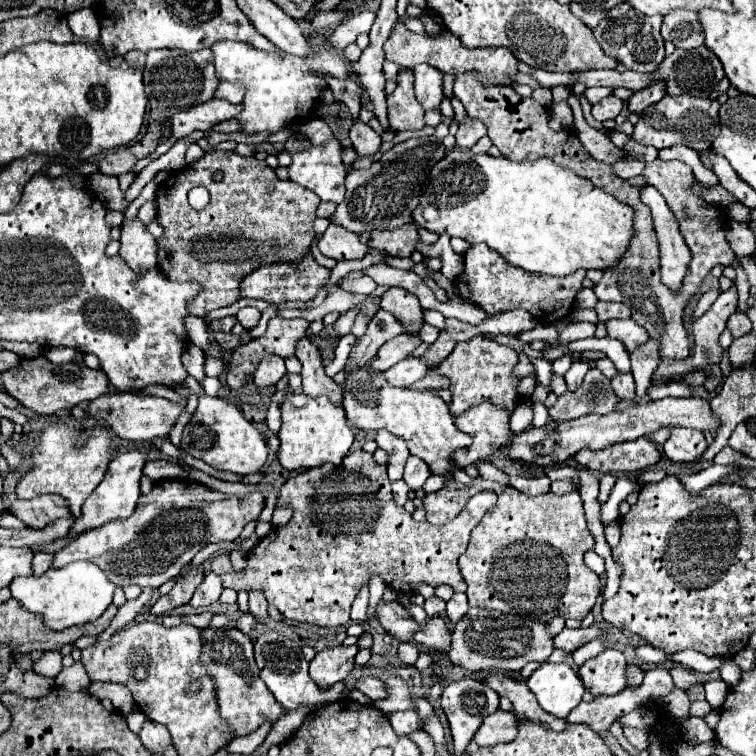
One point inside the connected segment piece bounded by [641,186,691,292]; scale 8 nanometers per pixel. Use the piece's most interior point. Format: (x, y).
(675, 257)

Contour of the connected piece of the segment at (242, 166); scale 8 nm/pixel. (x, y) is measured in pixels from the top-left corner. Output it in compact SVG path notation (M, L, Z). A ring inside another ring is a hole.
M211 150L195 164L185 166L183 170L171 172L165 182L159 184L155 204L157 204L157 222L163 226L165 234L157 240L157 268L175 282L199 282L201 290L187 304L189 312L193 316L205 316L207 312L223 306L231 306L237 302L239 296L239 284L241 280L251 274L253 270L267 266L267 264L299 264L305 254L309 252L309 246L315 238L313 220L315 210L321 200L317 200L317 194L291 182L291 180L279 180L275 170L269 168L263 160L257 160L253 156L239 156L237 152L223 152L223 150ZM221 172L223 180L215 182L213 174ZM195 186L205 186L211 192L211 200L203 210L193 210L187 202L187 194Z

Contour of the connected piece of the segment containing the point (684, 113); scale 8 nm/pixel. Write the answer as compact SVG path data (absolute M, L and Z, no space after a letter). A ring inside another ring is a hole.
M687 94L665 96L663 100L659 100L657 104L653 104L651 108L647 108L641 114L639 122L635 124L633 140L655 146L657 150L669 148L675 144L685 144L697 152L709 150L713 140L719 136L719 108L721 108L721 104L717 100L709 100L709 98L695 98L695 96L687 96ZM677 120L681 120L681 132L671 130L677 124Z

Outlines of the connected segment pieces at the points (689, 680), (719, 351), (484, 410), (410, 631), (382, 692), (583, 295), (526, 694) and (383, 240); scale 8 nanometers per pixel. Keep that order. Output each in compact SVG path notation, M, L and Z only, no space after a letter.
M674 667L671 669L673 674L673 682L677 688L681 690L689 690L697 680L695 680L695 673L683 667Z
M731 286L727 292L719 294L715 304L699 320L693 322L691 332L695 336L695 352L681 362L661 362L659 368L655 370L655 378L703 370L709 362L719 364L723 356L723 348L719 346L719 334L725 330L725 324L735 310L737 310L737 286Z
M479 404L455 418L455 426L473 438L467 452L459 452L459 466L465 468L475 462L489 460L489 456L511 442L509 414L505 408L493 404Z
M381 602L377 606L377 620L381 622L387 634L401 642L411 640L419 628L413 616L399 602Z
M363 678L357 682L357 690L361 690L365 696L369 696L371 700L385 700L387 694L387 686L377 680L377 678Z
M581 290L575 298L575 308L593 308L597 304L597 296L593 290Z
M493 674L493 676L487 676L485 682L499 694L499 696L507 696L513 704L513 712L517 718L521 720L531 720L535 724L541 724L541 726L547 726L555 732L561 732L567 728L567 722L565 720L559 720L557 716L551 716L549 712L545 712L543 708L539 708L539 702L535 700L533 692L527 688L525 682L517 682L517 680L511 680L503 674Z
M405 224L395 230L375 230L361 234L361 240L365 246L375 246L389 256L409 258L415 252L415 246L419 242L417 224Z

